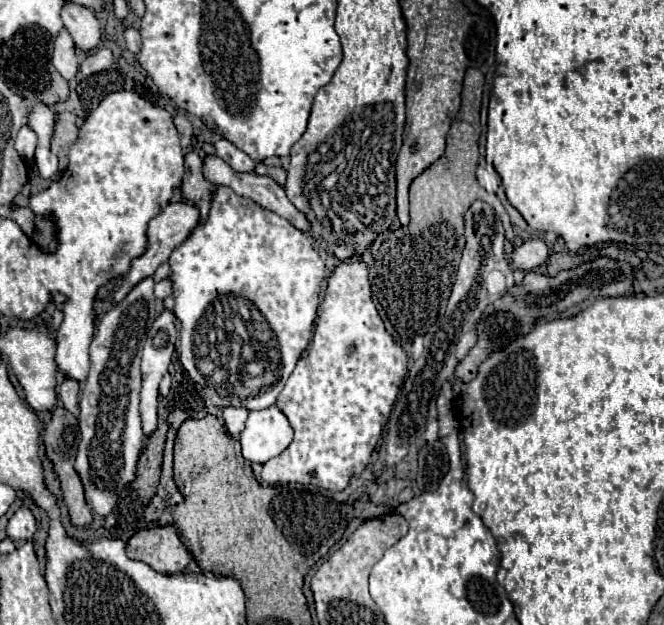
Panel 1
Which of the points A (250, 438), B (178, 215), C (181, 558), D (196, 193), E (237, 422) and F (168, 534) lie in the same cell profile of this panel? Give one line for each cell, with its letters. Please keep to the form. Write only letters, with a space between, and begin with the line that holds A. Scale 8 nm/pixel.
A
B
C F
D
E

